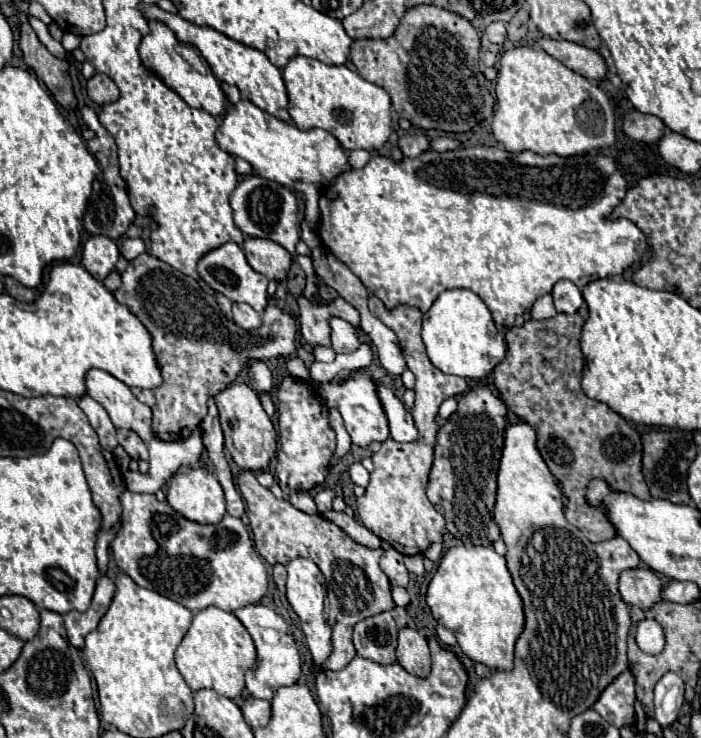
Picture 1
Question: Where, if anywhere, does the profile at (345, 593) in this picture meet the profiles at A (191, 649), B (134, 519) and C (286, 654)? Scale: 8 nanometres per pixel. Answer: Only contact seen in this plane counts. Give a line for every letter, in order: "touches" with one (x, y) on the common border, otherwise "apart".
A: apart
B: touches (254, 545)
C: apart

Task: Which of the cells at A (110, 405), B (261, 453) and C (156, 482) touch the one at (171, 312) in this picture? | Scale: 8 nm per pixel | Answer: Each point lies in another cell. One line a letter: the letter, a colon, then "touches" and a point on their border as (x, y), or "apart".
A: touches (148, 407)
B: touches (224, 387)
C: touches (175, 440)

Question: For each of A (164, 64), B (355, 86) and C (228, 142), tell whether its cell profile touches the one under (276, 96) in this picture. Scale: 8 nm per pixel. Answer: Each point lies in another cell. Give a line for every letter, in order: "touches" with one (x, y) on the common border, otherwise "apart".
A: touches (168, 27)
B: touches (287, 95)
C: touches (265, 111)

